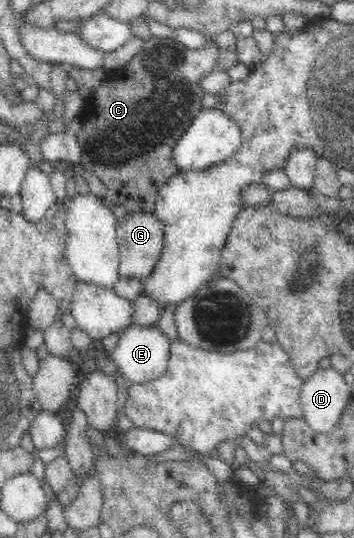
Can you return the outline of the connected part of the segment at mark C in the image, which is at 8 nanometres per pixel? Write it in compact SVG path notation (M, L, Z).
M152 37L140 50L140 54L137 53L133 59L124 67L116 69L110 72L110 81L106 85L102 85L102 89L96 93L96 99L94 99L94 109L86 109L83 107L82 114L84 118L83 130L77 134L78 144L80 144L80 149L82 149L82 164L87 168L92 170L92 173L102 181L104 187L106 188L106 193L104 196L106 201L110 204L120 204L122 207L129 212L148 212L153 213L153 209L156 203L156 196L158 195L159 189L172 177L180 174L181 171L178 169L178 164L175 163L174 158L172 158L172 153L174 147L180 137L186 133L186 128L190 125L191 121L194 120L201 113L203 109L203 101L205 96L204 89L202 88L202 79L210 72L219 69L218 61L220 59L220 47L216 45L213 41L208 43L206 47L200 47L200 49L188 49L181 42L178 42L173 37L166 38L154 38Z

